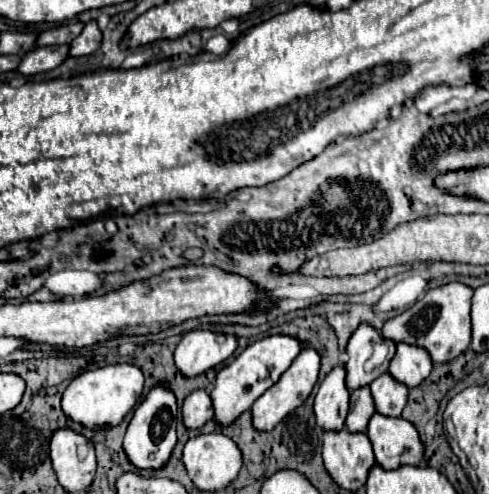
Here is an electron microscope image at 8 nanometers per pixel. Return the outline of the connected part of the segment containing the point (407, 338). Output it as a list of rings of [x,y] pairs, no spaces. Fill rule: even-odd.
[[[451,282],[445,286],[431,288],[411,308],[407,308],[405,312],[387,320],[385,326],[381,328],[381,334],[383,334],[383,338],[387,338],[395,344],[407,342],[407,344],[425,348],[429,352],[429,358],[433,364],[451,362],[461,352],[465,352],[471,344],[471,318],[469,318],[471,296],[473,296],[473,288],[469,288],[461,282]]]

